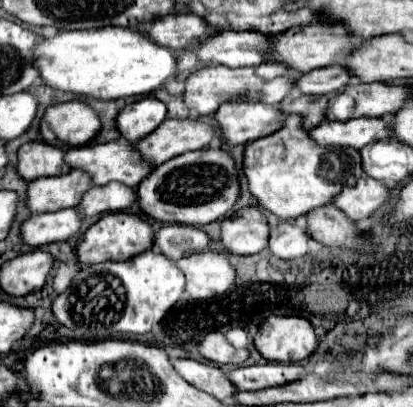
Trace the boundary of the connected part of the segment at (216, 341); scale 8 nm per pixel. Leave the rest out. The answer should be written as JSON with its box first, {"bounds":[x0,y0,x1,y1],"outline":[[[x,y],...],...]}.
{"bounds":[198,333,248,365],"outline":[[[208,333],[198,345],[198,351],[204,359],[214,361],[214,363],[242,365],[248,359],[248,351],[232,347],[222,333]]]}

